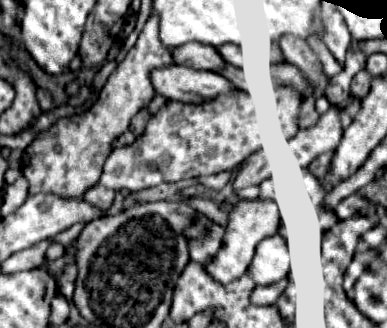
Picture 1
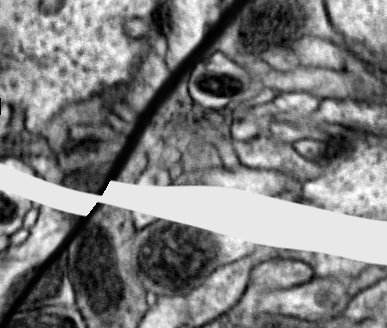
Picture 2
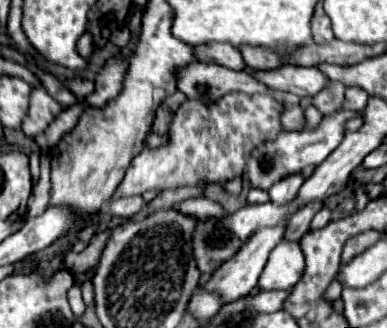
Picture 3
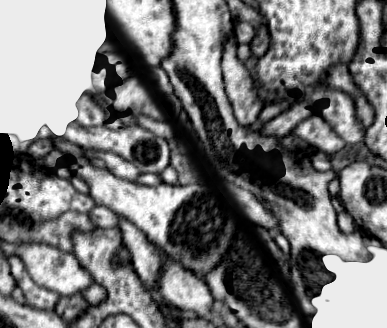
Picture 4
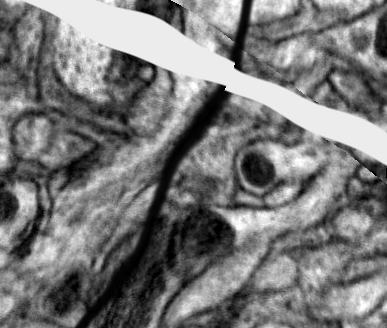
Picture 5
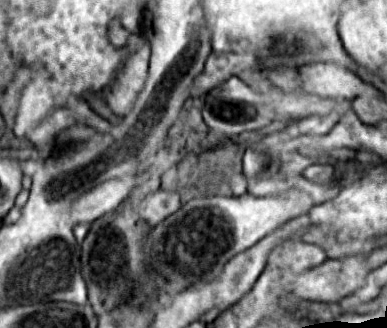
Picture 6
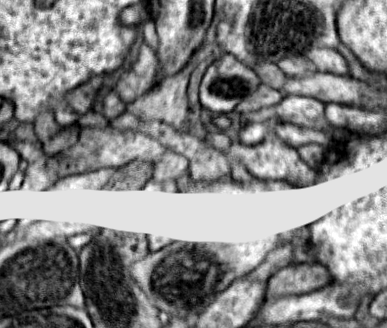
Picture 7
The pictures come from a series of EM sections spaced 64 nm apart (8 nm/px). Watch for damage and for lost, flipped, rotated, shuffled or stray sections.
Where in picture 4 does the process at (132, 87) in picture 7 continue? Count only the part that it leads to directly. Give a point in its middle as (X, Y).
(246, 109)

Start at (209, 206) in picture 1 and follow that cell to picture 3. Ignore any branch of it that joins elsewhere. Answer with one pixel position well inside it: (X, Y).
(202, 208)

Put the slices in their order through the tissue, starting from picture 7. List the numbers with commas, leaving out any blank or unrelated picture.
7, 2, 6, 4, 5, 3, 1

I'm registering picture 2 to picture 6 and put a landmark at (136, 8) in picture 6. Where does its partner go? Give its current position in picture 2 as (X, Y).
(150, 0)

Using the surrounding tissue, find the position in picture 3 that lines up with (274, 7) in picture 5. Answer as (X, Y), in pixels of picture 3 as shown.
(290, 33)

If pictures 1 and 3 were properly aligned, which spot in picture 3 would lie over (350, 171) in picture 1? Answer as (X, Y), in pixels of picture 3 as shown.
(337, 177)

